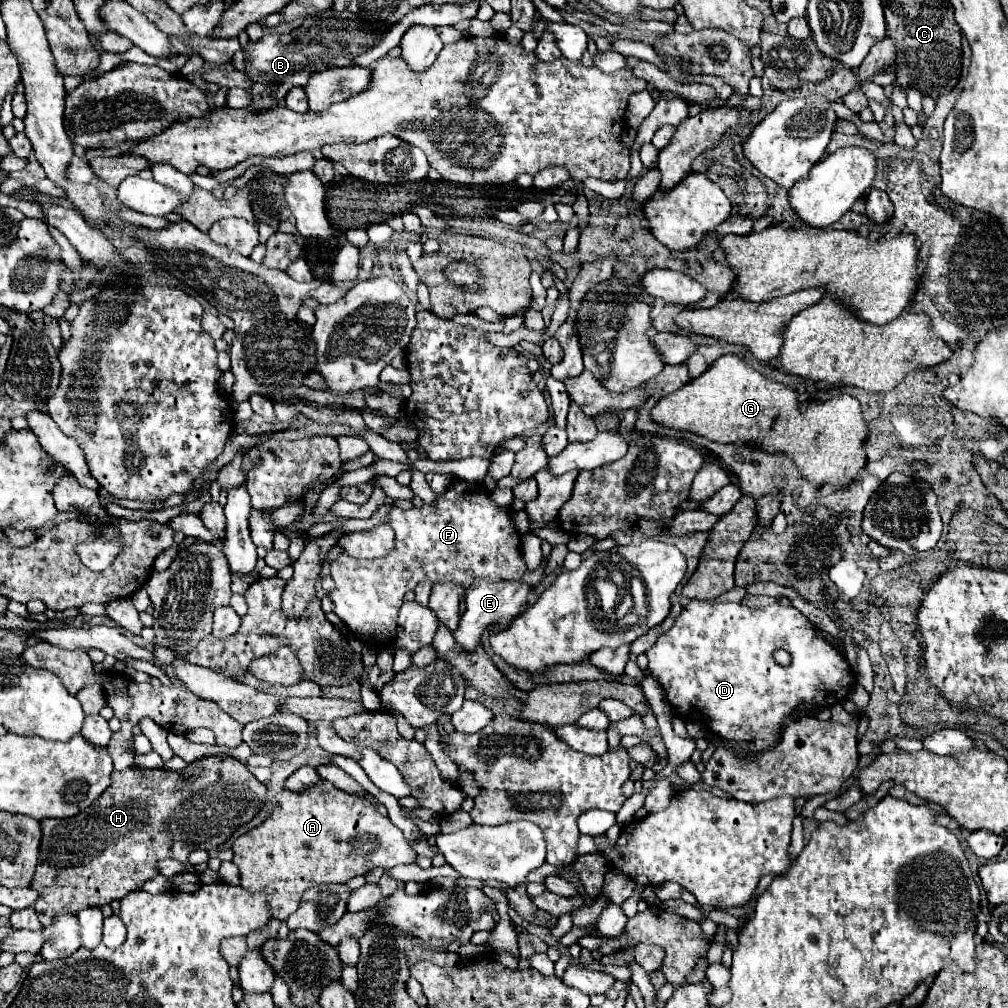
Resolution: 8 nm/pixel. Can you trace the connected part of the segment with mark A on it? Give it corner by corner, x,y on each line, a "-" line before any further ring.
321,782
319,786
311,786
311,790
303,794
291,794
283,790
275,798
273,814
251,832
239,836
233,842
233,862
241,870
241,886
247,892
265,892
267,904
271,908
273,918
287,920
301,902
301,896
311,886
321,884
339,884
347,882
353,876
365,874
371,868
383,866
393,868
397,864
415,862
417,854
405,840
403,832
387,818
381,816
375,806
367,798
355,798
341,790
337,790
331,782

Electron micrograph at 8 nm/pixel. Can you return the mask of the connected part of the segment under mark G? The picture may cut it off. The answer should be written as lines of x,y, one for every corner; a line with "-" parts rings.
725,354
715,364
711,364
699,378
687,382
677,392
663,396
659,400
659,404
653,408
653,418
655,418
655,422
659,422
663,426
695,432
705,438
717,440
717,442
741,440
741,442
757,444
765,452
787,452
789,458
793,458
795,464
799,466
799,472
813,484
819,484
819,486
833,484
835,488
849,484
853,480
853,476
867,462
863,444
869,436
869,426
863,418
859,400
849,394
841,394
841,396
835,396
825,402
813,402
813,404
809,404
807,410
801,410
801,402
797,396
799,396
799,392
795,388
791,388
789,384
777,382
777,380
767,378
761,372
753,370
741,354

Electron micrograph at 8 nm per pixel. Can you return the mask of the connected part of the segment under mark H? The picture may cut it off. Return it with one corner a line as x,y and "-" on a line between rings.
203,756
187,764
181,772
149,770
131,766
111,774
111,786
81,814
67,820
41,820
43,838
39,848
39,864
31,886
39,890
39,900
33,908
43,926
53,924
59,914
77,914
85,908
105,906
121,900
131,890
141,890
143,884
157,876
157,862
163,858
179,858
181,862
193,850
221,848
231,834
253,820
267,802
267,788
261,784
237,758

